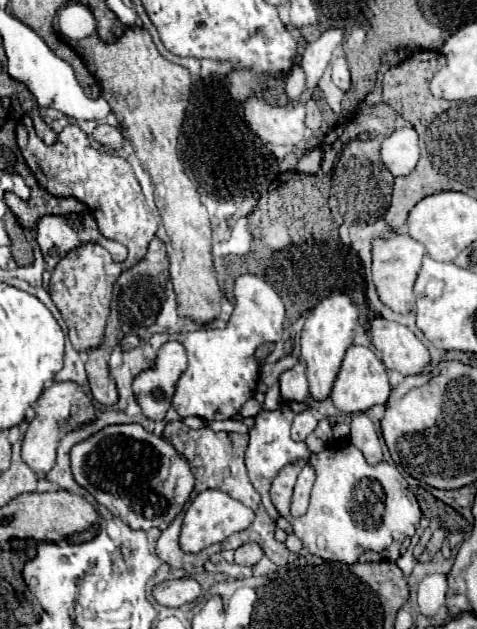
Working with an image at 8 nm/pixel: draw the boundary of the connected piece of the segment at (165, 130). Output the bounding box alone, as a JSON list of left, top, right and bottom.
[46,27,252,325]

